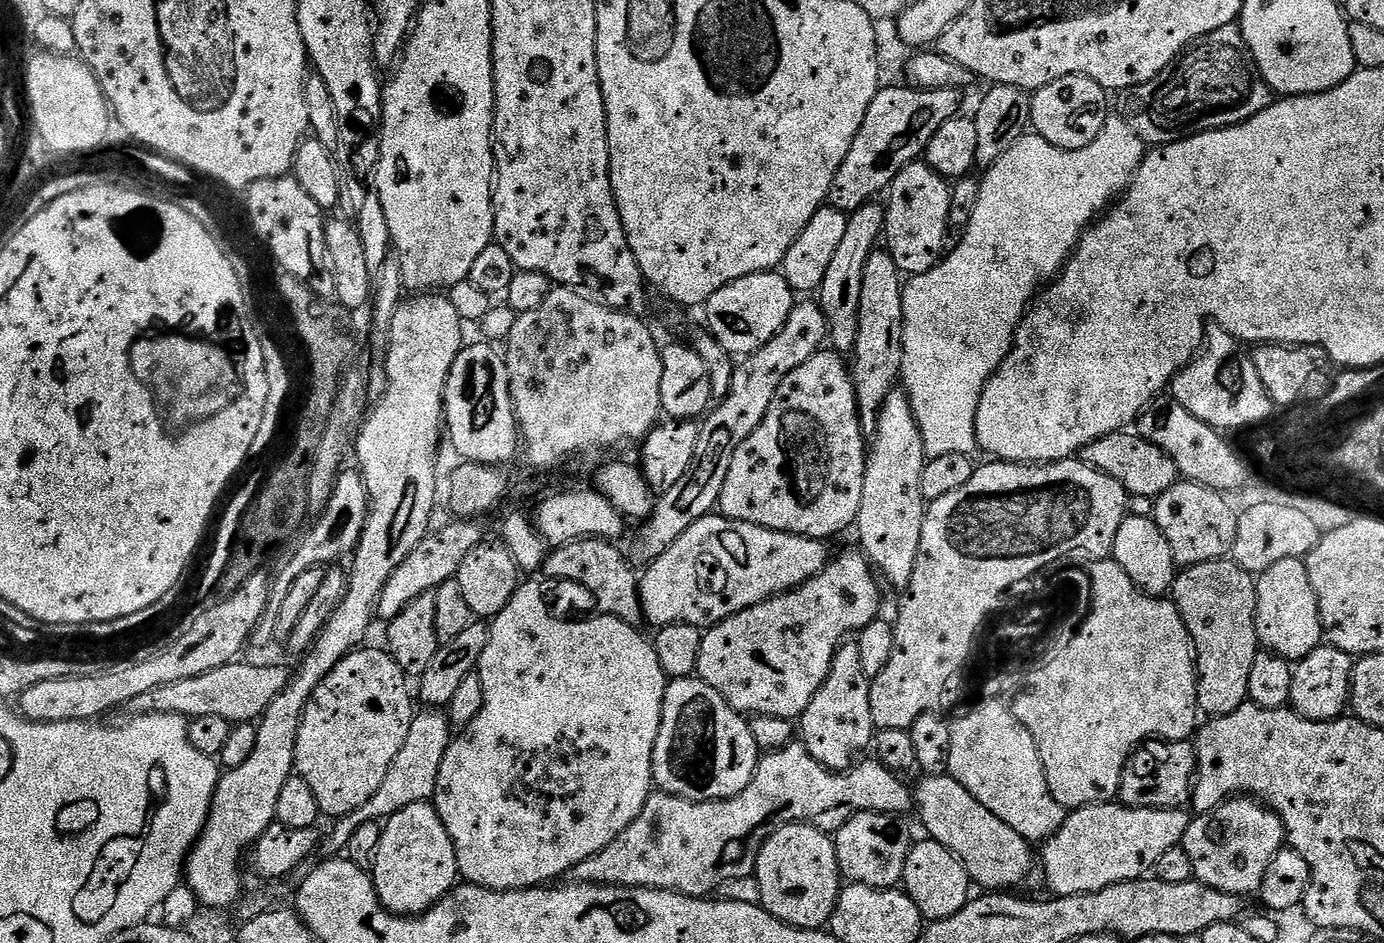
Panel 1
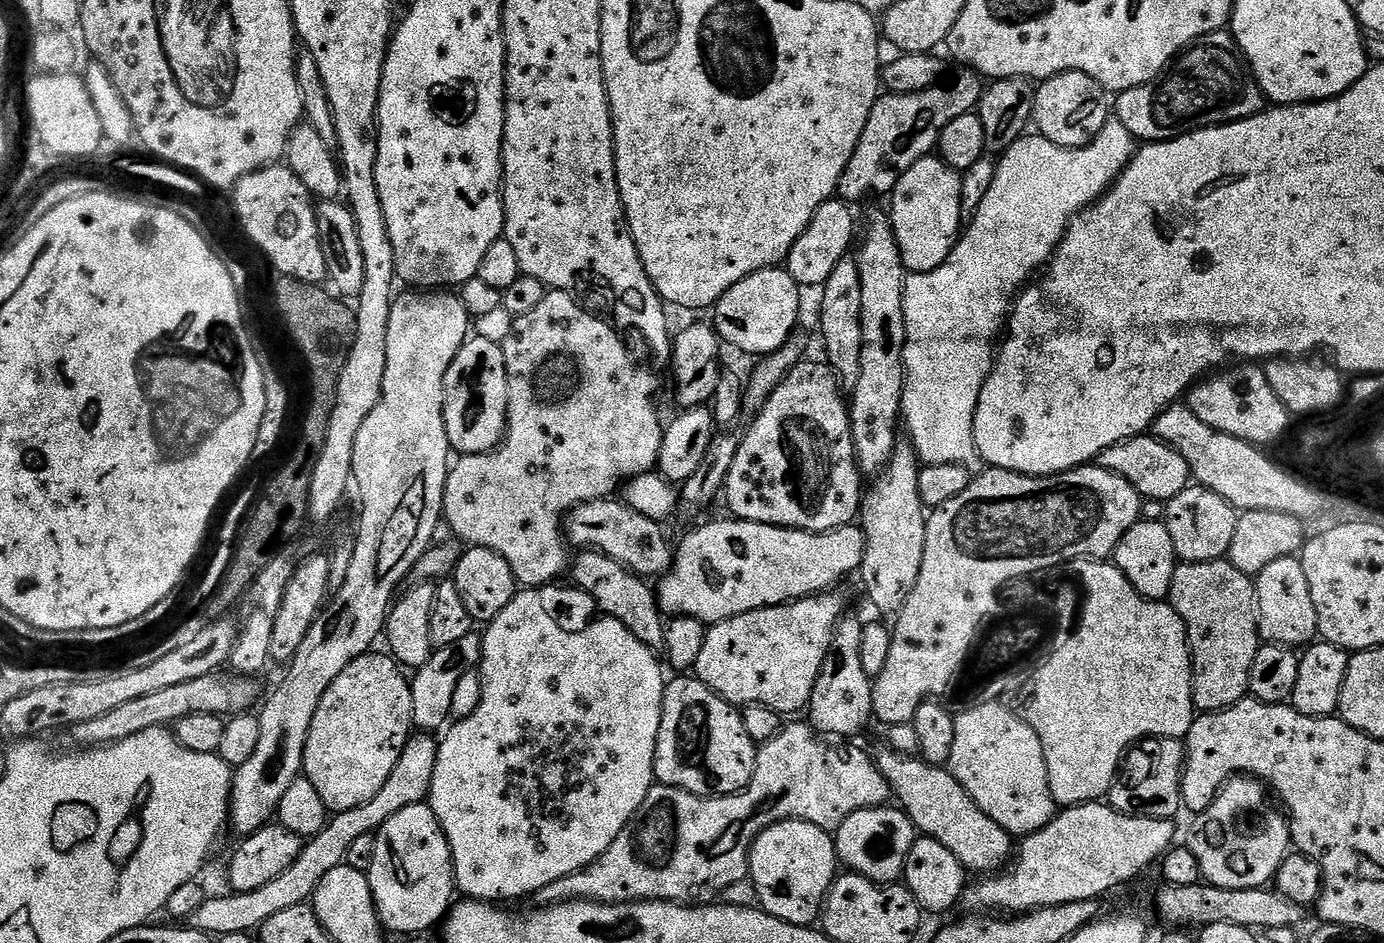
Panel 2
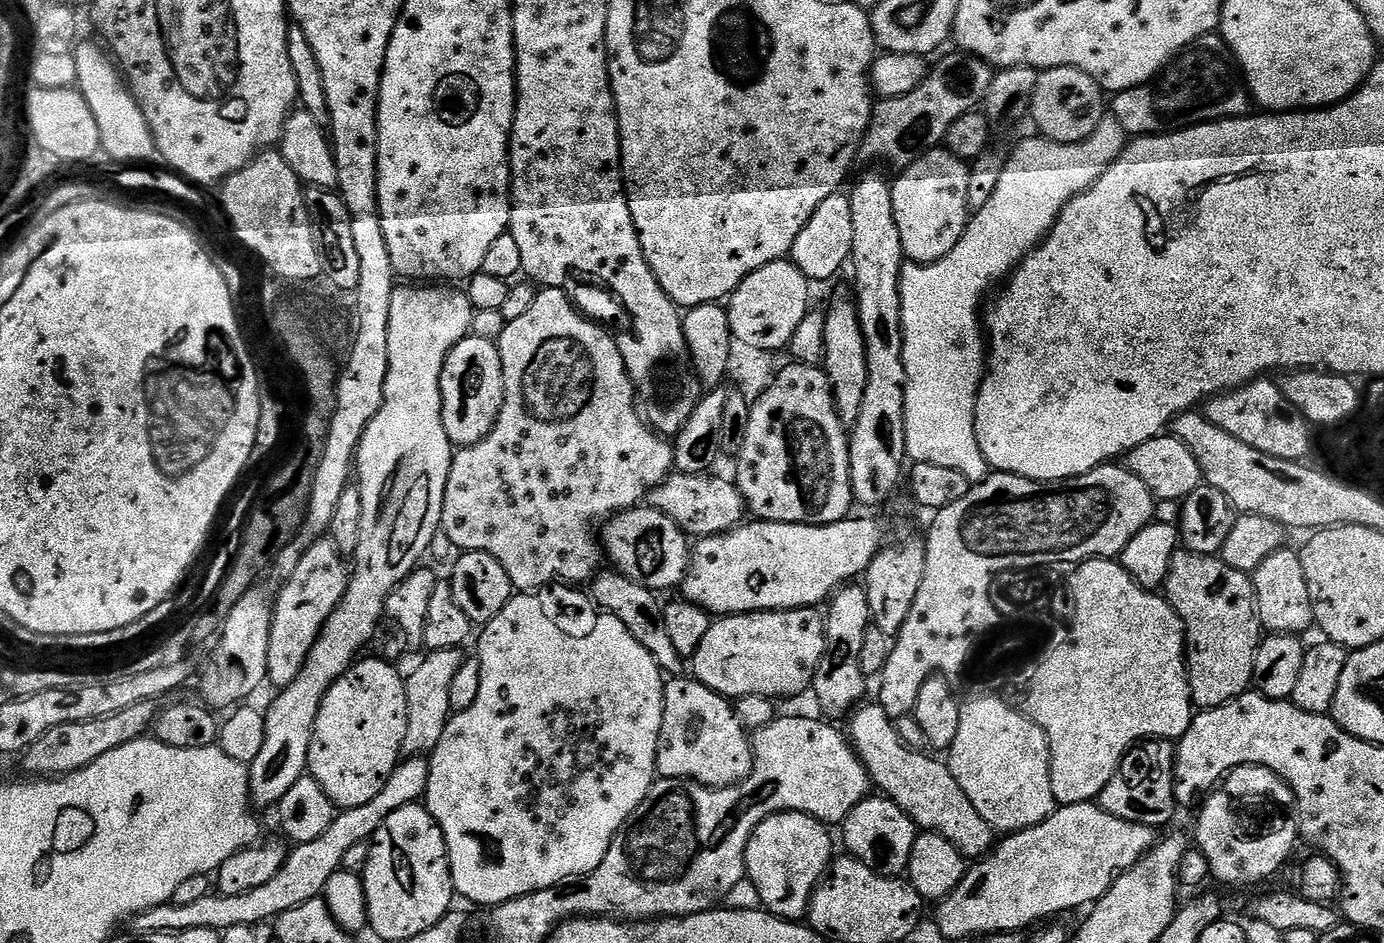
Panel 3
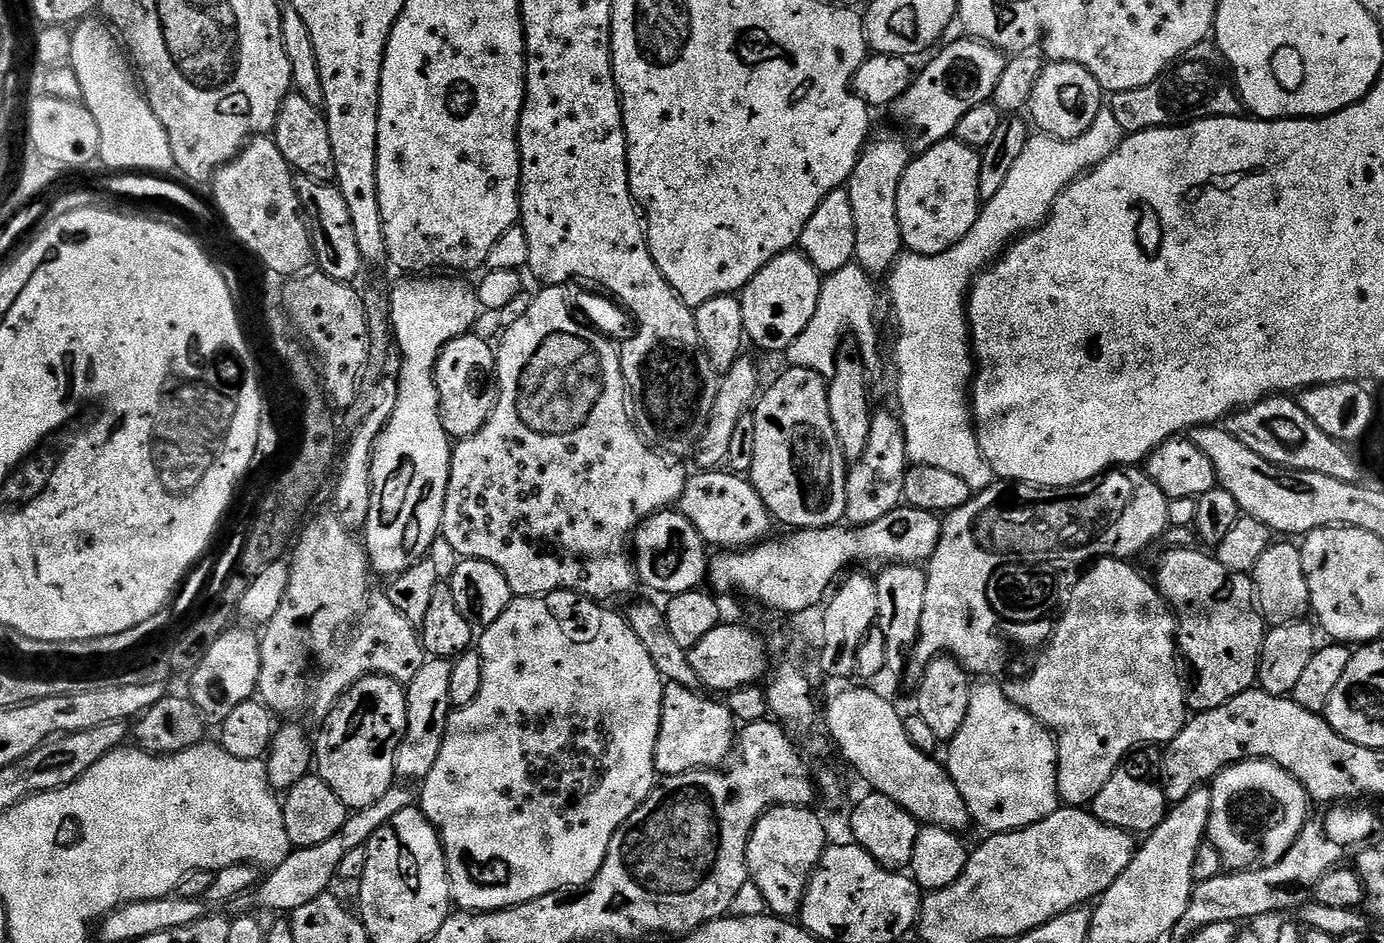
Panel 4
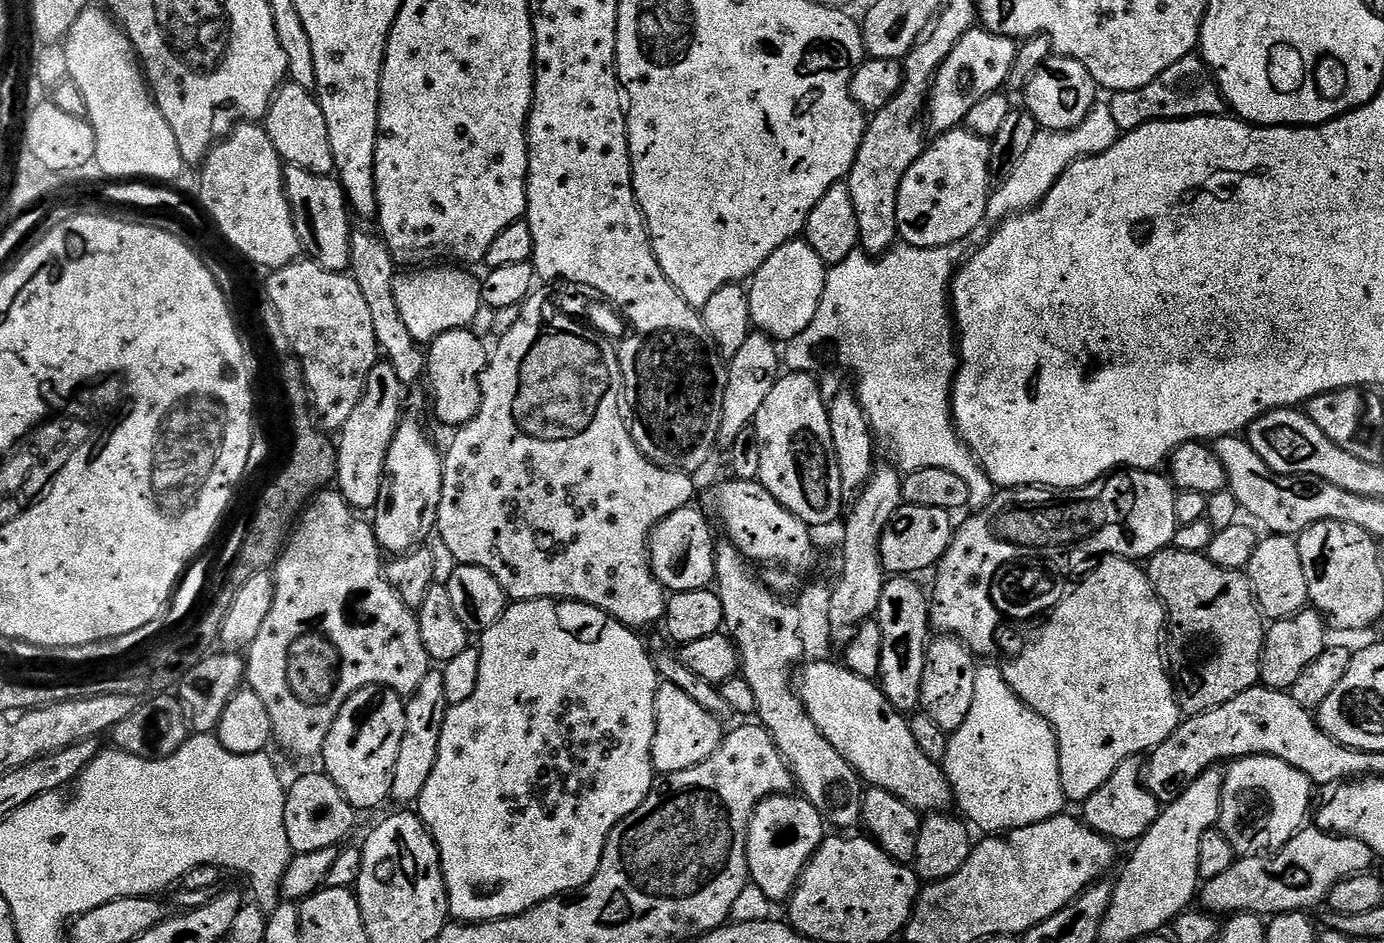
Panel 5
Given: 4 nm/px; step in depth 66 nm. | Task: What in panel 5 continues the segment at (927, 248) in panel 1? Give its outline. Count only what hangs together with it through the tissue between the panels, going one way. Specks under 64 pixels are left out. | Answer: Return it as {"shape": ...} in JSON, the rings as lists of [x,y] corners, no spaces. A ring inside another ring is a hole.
{"shape":[[[961,126],[950,132],[937,135],[937,140],[927,145],[924,152],[906,170],[902,186],[898,190],[898,226],[899,239],[915,248],[945,248],[951,244],[959,245],[980,223],[985,223],[988,215],[988,197],[994,191],[988,163],[992,145],[978,134]]]}

